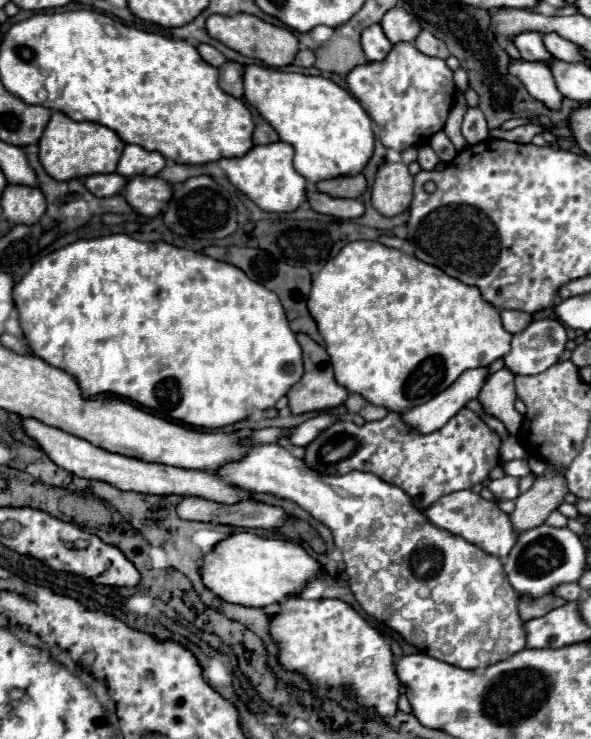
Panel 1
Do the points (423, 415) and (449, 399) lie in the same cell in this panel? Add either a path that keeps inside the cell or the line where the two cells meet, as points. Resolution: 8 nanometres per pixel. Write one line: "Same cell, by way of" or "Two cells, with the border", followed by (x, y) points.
Same cell, by way of (436, 405)

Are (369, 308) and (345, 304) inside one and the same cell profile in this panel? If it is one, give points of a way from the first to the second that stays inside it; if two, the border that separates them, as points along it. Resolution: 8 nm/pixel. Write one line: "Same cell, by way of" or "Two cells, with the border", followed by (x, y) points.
Same cell, by way of (357, 301)

